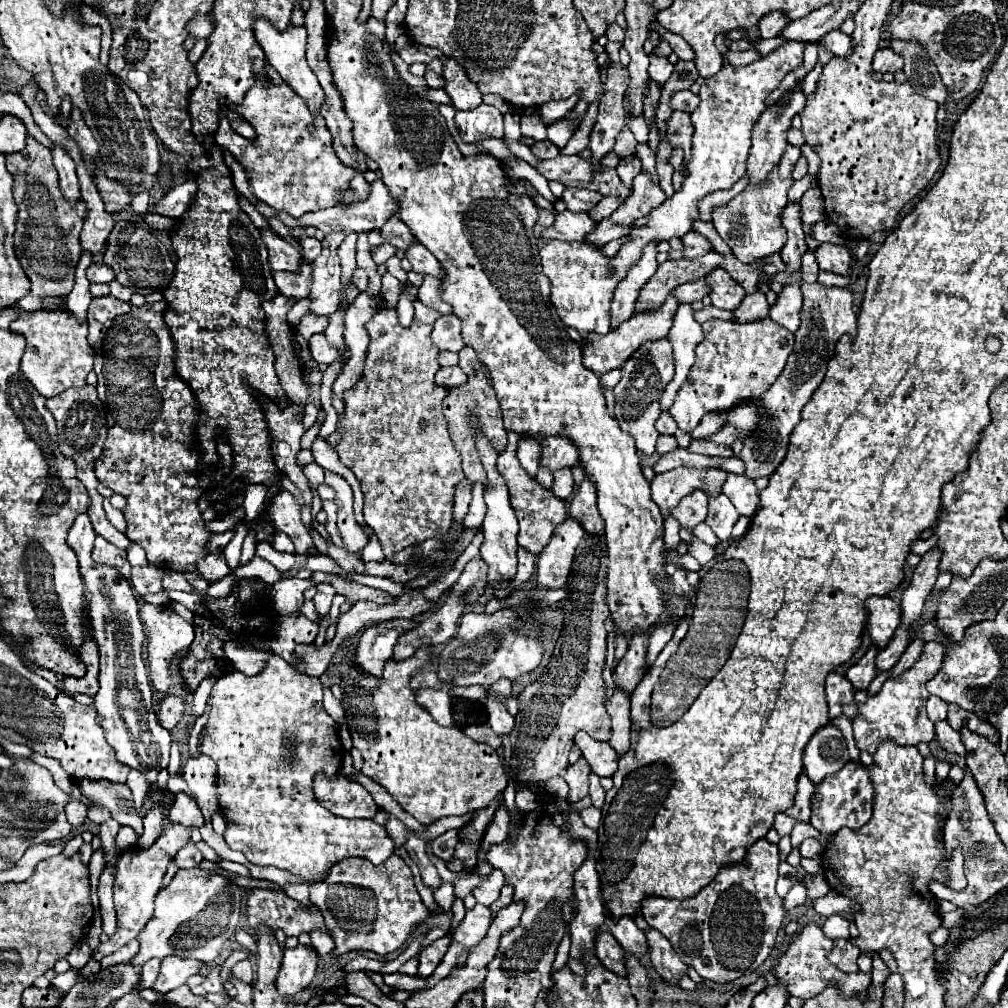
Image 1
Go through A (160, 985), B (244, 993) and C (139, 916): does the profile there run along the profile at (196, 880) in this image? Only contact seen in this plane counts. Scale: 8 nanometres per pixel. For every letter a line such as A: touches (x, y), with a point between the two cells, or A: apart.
A: touches (184, 957)
B: apart
C: touches (152, 913)

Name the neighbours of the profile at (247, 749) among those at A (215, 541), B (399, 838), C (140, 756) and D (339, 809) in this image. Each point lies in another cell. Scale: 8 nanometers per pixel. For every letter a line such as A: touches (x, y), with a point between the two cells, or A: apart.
A: apart
B: touches (389, 836)
C: apart
D: touches (324, 805)

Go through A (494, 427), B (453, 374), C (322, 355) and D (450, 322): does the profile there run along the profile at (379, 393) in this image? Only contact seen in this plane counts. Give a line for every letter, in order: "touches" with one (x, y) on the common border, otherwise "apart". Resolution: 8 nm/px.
A: touches (451, 436)
B: touches (439, 384)
C: apart
D: touches (433, 340)

